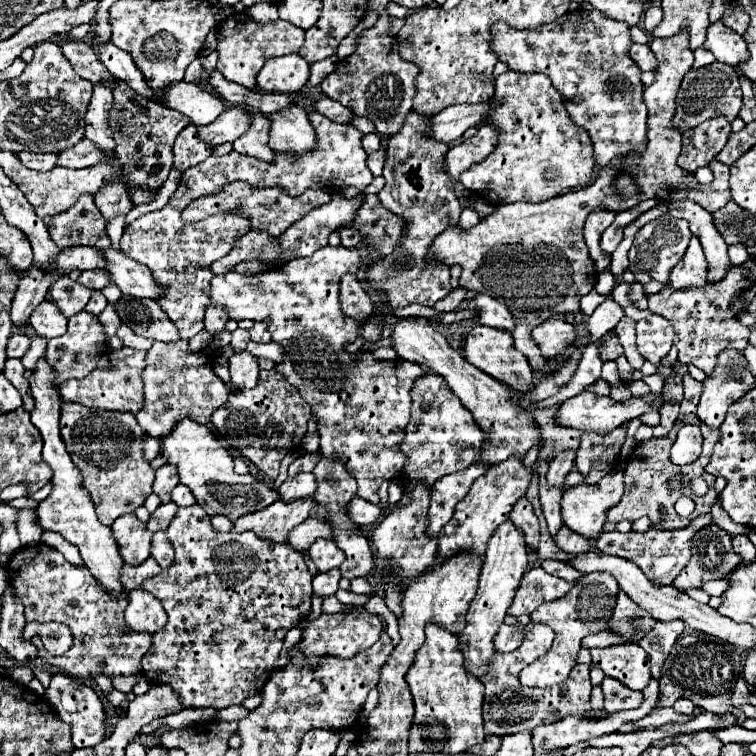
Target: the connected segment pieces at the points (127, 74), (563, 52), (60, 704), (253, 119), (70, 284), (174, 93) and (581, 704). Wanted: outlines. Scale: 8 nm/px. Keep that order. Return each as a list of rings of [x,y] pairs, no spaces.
[[[110,40],[104,42],[104,46],[100,46],[100,50],[94,50],[96,56],[100,58],[100,62],[122,82],[126,82],[128,86],[132,86],[132,90],[136,90],[140,96],[152,98],[152,90],[148,88],[148,84],[144,82],[144,76],[140,74],[140,70],[136,70],[136,64],[132,62],[132,56],[120,48],[116,48]]]
[[[574,10],[556,18],[556,22],[536,26],[532,30],[516,30],[506,22],[496,22],[496,26],[492,28],[492,50],[496,50],[500,62],[508,64],[508,68],[514,72],[544,72],[550,76],[554,88],[562,94],[566,110],[574,120],[574,124],[588,130],[594,142],[594,158],[598,170],[608,166],[612,158],[630,152],[640,152],[646,146],[648,110],[642,100],[644,90],[640,82],[642,72],[628,56],[630,46],[632,46],[630,26],[626,22],[606,18],[598,10]]]
[[[52,672],[52,682],[46,688],[46,700],[48,704],[56,710],[56,714],[68,722],[70,730],[72,730],[72,744],[76,748],[86,748],[86,746],[96,746],[98,742],[104,740],[104,708],[102,702],[98,698],[98,694],[86,686],[80,680],[74,680],[72,676],[64,674],[64,672]]]
[[[246,108],[250,112],[250,128],[246,134],[242,134],[240,138],[236,138],[234,150],[246,156],[256,156],[264,162],[272,162],[274,152],[268,146],[268,132],[270,132],[270,120],[266,116],[262,116],[260,112]]]
[[[60,276],[50,288],[50,296],[52,296],[52,302],[60,308],[60,312],[66,318],[70,318],[76,312],[84,310],[84,306],[92,296],[92,290],[82,284],[76,284],[68,276]]]
[[[178,82],[166,92],[164,104],[188,116],[196,126],[214,122],[224,112],[224,102],[214,92],[206,92],[196,84]]]
[[[528,624],[524,626],[524,640],[522,646],[510,654],[494,654],[492,662],[488,664],[486,674],[480,676],[482,684],[486,686],[482,718],[484,728],[496,736],[508,736],[532,730],[542,724],[552,724],[562,720],[568,714],[584,714],[590,712],[590,666],[576,664],[570,672],[570,678],[564,684],[552,688],[528,688],[522,686],[518,680],[520,670],[536,658],[544,655],[552,646],[555,632],[544,624]]]

